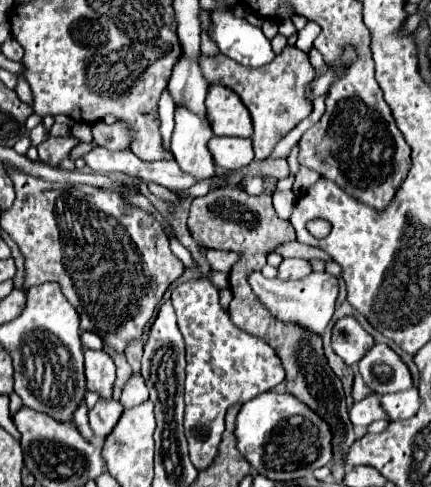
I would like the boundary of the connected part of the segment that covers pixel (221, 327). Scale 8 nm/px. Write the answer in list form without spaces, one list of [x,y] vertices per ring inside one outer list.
[[[200,276],[198,280],[188,280],[180,286],[176,286],[172,290],[172,304],[174,304],[176,316],[178,316],[180,332],[184,336],[186,362],[188,362],[188,366],[185,368],[183,425],[188,439],[189,457],[192,464],[196,466],[196,470],[204,470],[214,462],[214,458],[218,454],[222,432],[226,428],[224,416],[226,416],[228,408],[232,404],[244,404],[244,402],[272,390],[274,386],[278,386],[284,380],[286,372],[282,368],[280,358],[276,356],[276,352],[272,350],[272,346],[266,340],[252,336],[252,334],[236,328],[236,324],[232,324],[228,310],[224,310],[220,306],[218,288],[210,282],[208,276]]]

